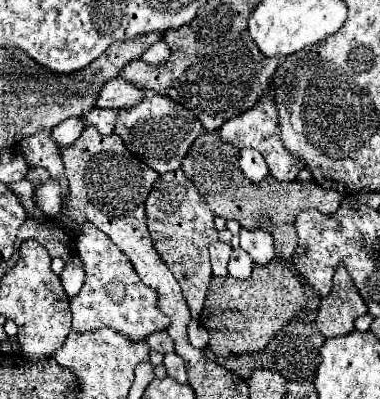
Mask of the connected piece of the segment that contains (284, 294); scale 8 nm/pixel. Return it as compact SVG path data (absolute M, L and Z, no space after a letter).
M275 257L267 265L253 265L249 279L211 279L207 301L201 311L201 323L209 331L207 349L215 353L219 365L225 363L225 369L231 371L231 361L263 353L263 349L267 349L267 341L271 341L271 333L279 333L279 329L283 329L283 321L287 321L291 313L299 313L299 301L303 301L303 297L299 297L301 277L289 271L291 269L285 265L285 259Z

